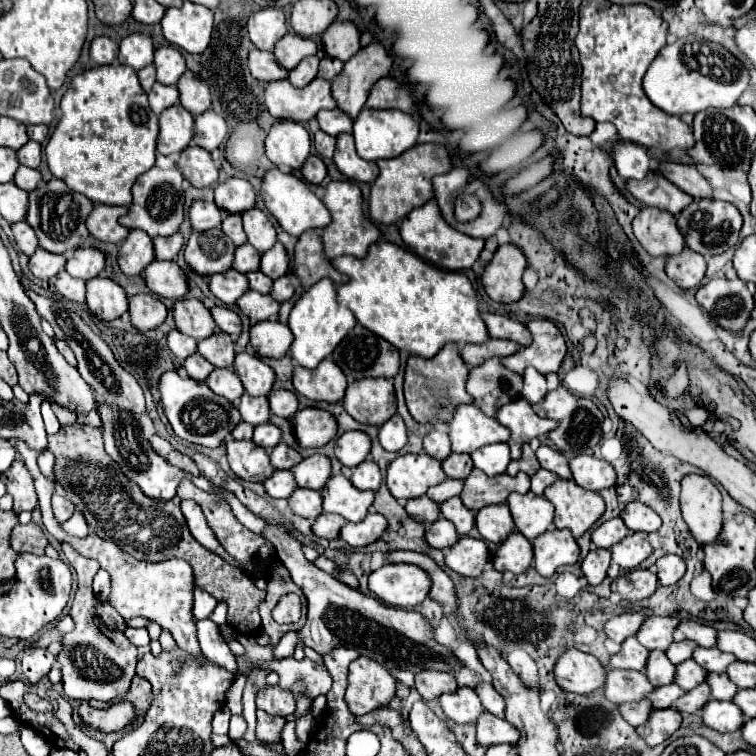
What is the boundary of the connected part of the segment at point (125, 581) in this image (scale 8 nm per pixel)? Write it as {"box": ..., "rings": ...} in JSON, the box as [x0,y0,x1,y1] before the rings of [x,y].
{"box":[15,440,203,658],"rings":[[[19,440],[15,442],[15,448],[17,448],[21,460],[25,462],[25,466],[35,476],[35,488],[37,488],[39,506],[41,506],[41,512],[43,512],[43,524],[45,524],[48,532],[58,541],[71,544],[79,554],[97,560],[101,564],[101,568],[109,572],[111,584],[113,584],[111,594],[109,594],[109,604],[125,620],[129,620],[133,616],[143,616],[143,618],[155,620],[161,628],[167,628],[171,632],[171,636],[175,638],[179,648],[183,648],[189,654],[195,654],[195,658],[203,658],[201,648],[197,646],[197,630],[195,630],[195,620],[193,620],[193,614],[191,614],[191,608],[193,608],[193,572],[191,572],[191,566],[181,558],[171,558],[171,560],[157,562],[157,564],[137,560],[137,558],[125,554],[113,542],[99,538],[97,534],[89,534],[87,538],[67,536],[60,523],[55,519],[51,507],[51,496],[55,492],[55,486],[51,482],[47,482],[47,478],[39,472],[37,454],[33,454],[33,450],[25,448],[25,442],[19,442]]]}

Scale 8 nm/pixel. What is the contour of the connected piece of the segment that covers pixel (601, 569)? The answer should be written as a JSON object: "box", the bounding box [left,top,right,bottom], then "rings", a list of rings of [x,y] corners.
{"box":[581,548,611,586],"rings":[[[597,548],[597,550],[591,550],[587,554],[587,558],[581,562],[581,570],[583,570],[583,576],[587,578],[587,582],[591,586],[597,586],[597,584],[603,582],[603,578],[607,576],[609,562],[611,562],[611,552],[609,550]]]}

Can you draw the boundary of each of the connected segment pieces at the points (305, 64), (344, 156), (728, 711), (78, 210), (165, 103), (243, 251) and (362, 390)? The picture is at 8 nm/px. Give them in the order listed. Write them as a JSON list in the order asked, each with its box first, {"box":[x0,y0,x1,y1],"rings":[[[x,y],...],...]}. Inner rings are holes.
[{"box":[289,56,319,88],"rings":[[[307,56],[307,58],[303,58],[299,62],[299,66],[289,72],[291,84],[295,88],[307,86],[307,82],[311,82],[317,76],[317,68],[319,68],[319,56]]]},{"box":[333,134,379,184],"rings":[[[353,134],[337,136],[337,148],[335,148],[333,162],[343,176],[347,176],[349,180],[355,180],[355,182],[367,182],[367,184],[371,182],[373,184],[379,174],[375,162],[365,162],[363,158],[357,156]]]},{"box":[701,700,745,732],"rings":[[[709,700],[701,708],[701,720],[705,726],[717,730],[717,732],[735,732],[741,728],[741,722],[745,720],[741,710],[733,706],[731,702],[717,702]]]},{"box":[25,178,93,254],"rings":[[[51,178],[47,184],[29,192],[29,208],[27,208],[25,220],[35,230],[39,246],[43,250],[53,254],[63,254],[67,250],[79,248],[89,236],[85,228],[85,218],[89,216],[91,210],[93,210],[93,202],[89,198],[85,198],[83,194],[71,192],[61,180]]]},{"box":[147,82,179,114],"rings":[[[155,82],[147,96],[149,96],[151,110],[155,114],[161,114],[161,110],[173,106],[179,100],[179,90],[177,90],[177,86],[165,86],[165,84]]]},{"box":[233,244,261,274],"rings":[[[243,244],[243,246],[239,246],[239,248],[235,250],[233,268],[235,268],[237,272],[243,272],[243,274],[255,272],[255,270],[259,270],[259,258],[261,258],[261,254],[259,254],[257,250],[253,250],[253,246]]]},{"box":[343,378,397,426],"rings":[[[363,378],[349,384],[343,408],[361,424],[381,426],[397,412],[393,382],[387,378]]]}]

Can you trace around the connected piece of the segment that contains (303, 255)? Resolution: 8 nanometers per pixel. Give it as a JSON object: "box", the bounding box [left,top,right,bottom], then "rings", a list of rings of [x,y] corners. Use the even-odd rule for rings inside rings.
{"box":[293,230,343,290],"rings":[[[311,230],[301,234],[299,242],[295,244],[295,256],[293,256],[293,274],[301,282],[301,286],[307,290],[321,278],[331,278],[335,284],[343,282],[343,274],[335,272],[331,262],[323,258],[323,246],[321,238],[313,234]]]}

